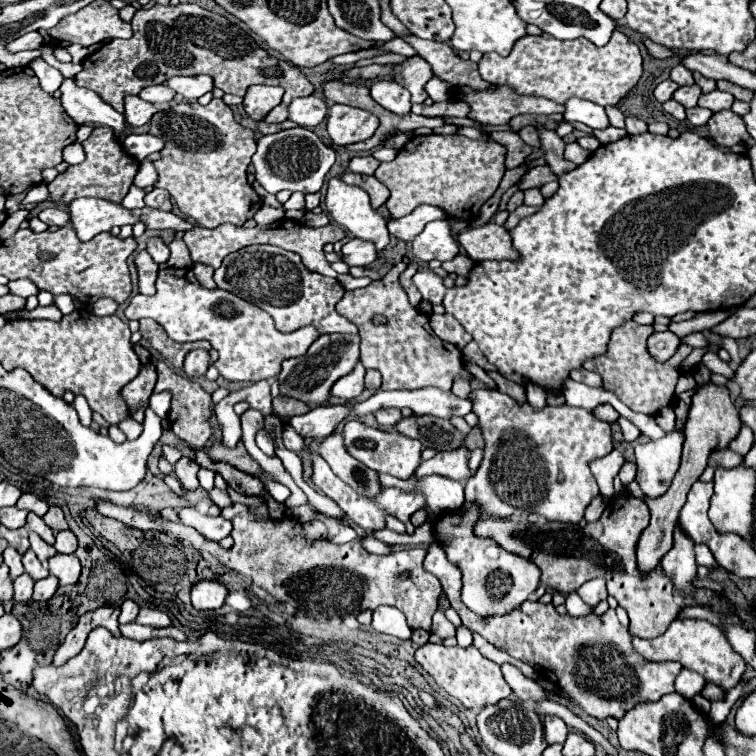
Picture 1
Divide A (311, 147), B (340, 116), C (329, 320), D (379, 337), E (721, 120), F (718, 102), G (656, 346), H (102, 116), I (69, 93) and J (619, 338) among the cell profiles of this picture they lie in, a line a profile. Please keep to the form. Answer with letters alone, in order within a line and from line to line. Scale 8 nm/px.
A
B
C
D
E
F
G
H I
J

